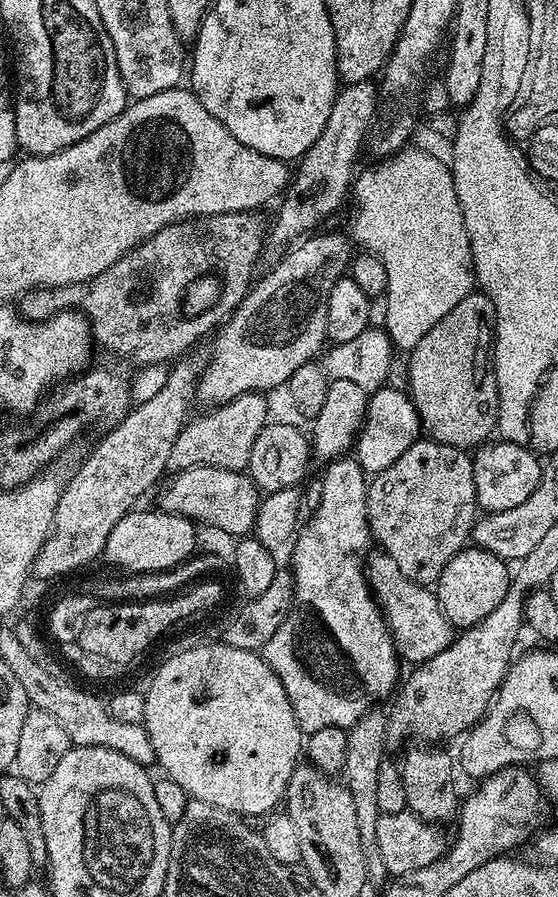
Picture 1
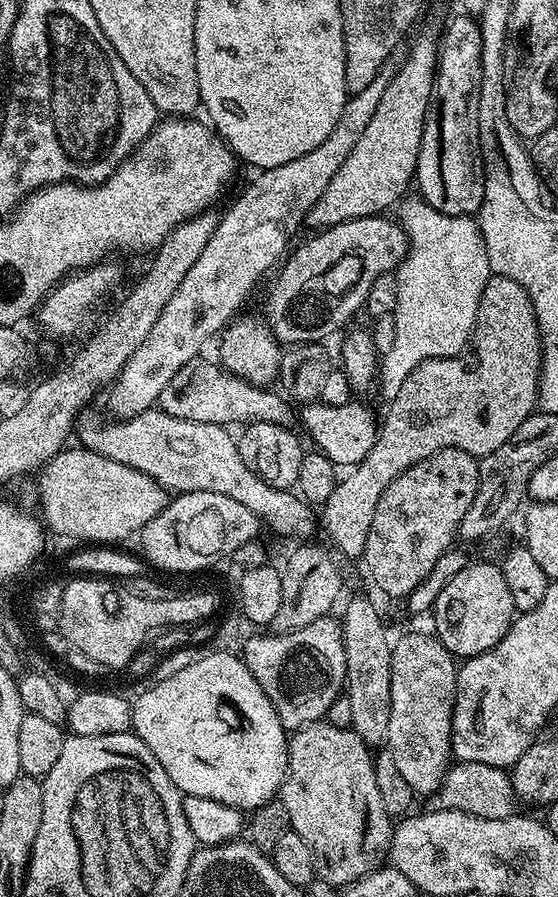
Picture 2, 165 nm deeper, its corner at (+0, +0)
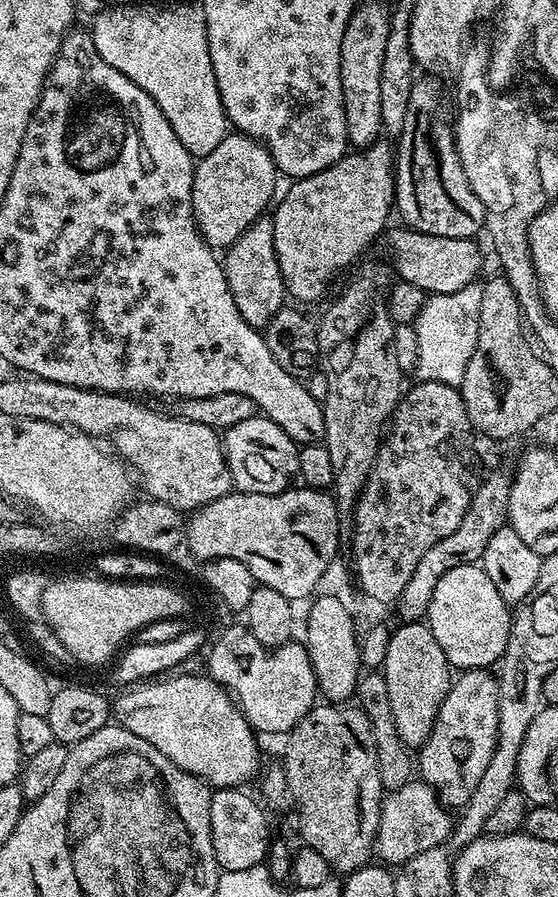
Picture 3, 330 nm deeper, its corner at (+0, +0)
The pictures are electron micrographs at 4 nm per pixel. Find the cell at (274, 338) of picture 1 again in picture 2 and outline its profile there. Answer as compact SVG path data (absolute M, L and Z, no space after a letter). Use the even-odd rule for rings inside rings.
M381 214L379 216L358 218L357 220L347 220L341 224L335 224L332 228L317 231L315 234L312 234L312 237L305 244L300 244L297 248L295 245L291 249L290 255L279 265L278 271L275 273L275 276L277 275L276 281L273 282L272 293L268 296L268 313L266 313L268 328L276 336L276 339L281 345L315 344L317 342L327 341L327 336L334 335L356 311L359 313L363 309L364 303L366 302L366 294L370 294L370 286L374 286L374 281L382 275L391 273L393 269L403 262L404 256L408 252L408 235L404 233L403 228L400 227L395 219L387 220L388 218L387 215Z

